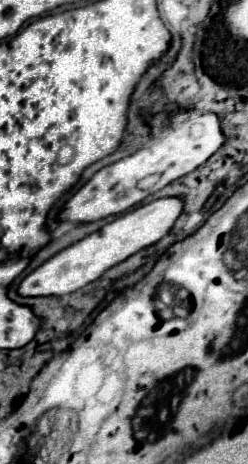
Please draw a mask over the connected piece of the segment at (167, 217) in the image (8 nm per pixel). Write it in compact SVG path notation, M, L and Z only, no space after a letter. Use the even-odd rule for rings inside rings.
M162 197L162 199L154 199L146 205L140 205L132 211L116 217L114 221L106 223L100 231L62 249L60 253L56 253L54 257L44 261L38 269L34 269L30 275L26 275L22 279L22 283L18 285L18 295L20 297L48 297L48 295L60 297L60 295L74 293L76 289L96 281L104 271L108 271L110 267L128 259L136 251L160 241L170 231L170 227L174 225L174 221L178 219L180 213L182 213L180 199Z

